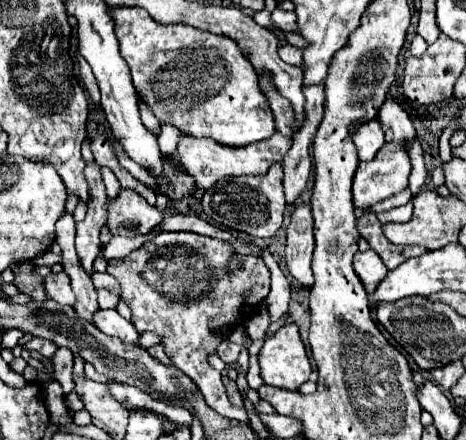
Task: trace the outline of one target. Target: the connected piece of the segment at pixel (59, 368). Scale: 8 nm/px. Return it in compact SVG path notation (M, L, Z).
M57 348L57 352L53 354L51 362L55 366L55 380L63 386L63 392L69 394L73 390L73 378L71 378L73 352L69 352L67 348Z

